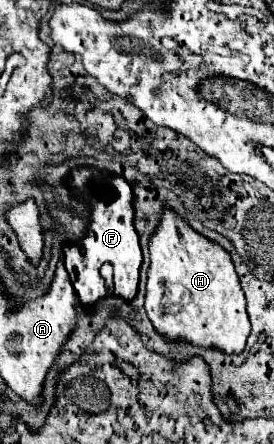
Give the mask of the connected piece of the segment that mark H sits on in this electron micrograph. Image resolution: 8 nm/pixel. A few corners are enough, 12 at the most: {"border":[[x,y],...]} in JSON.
{"border":[[164,210],[146,312],[158,334],[240,354],[228,252]]}

